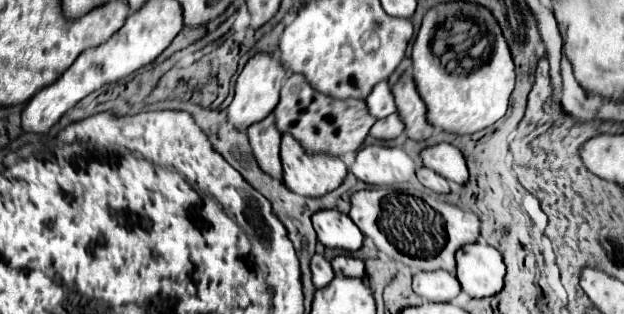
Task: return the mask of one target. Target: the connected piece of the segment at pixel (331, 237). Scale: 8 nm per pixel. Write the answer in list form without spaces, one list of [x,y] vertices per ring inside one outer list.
[[[323,210],[313,216],[313,228],[325,248],[355,252],[363,244],[363,234],[353,220],[339,210]]]

